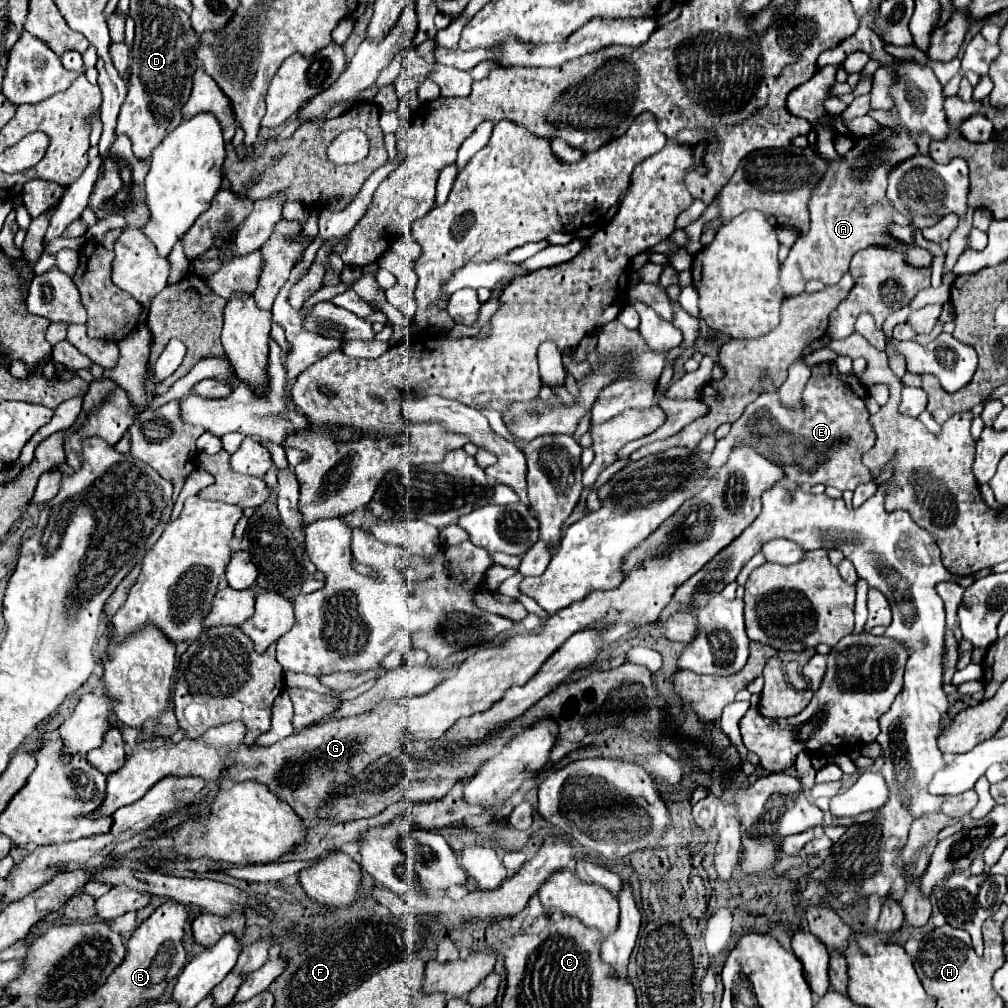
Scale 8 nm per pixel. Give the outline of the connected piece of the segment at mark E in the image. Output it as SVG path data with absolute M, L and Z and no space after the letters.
M834 362L816 364L804 388L804 410L792 412L780 404L776 394L760 394L744 408L738 422L732 424L730 434L716 442L708 460L710 476L714 474L712 470L726 464L736 446L748 446L766 460L780 464L786 478L800 488L808 490L816 484L824 484L842 492L854 490L860 482L870 480L870 470L860 462L860 456L874 444L874 432L868 424L870 414L862 402L864 394L862 382L856 376L840 374Z

